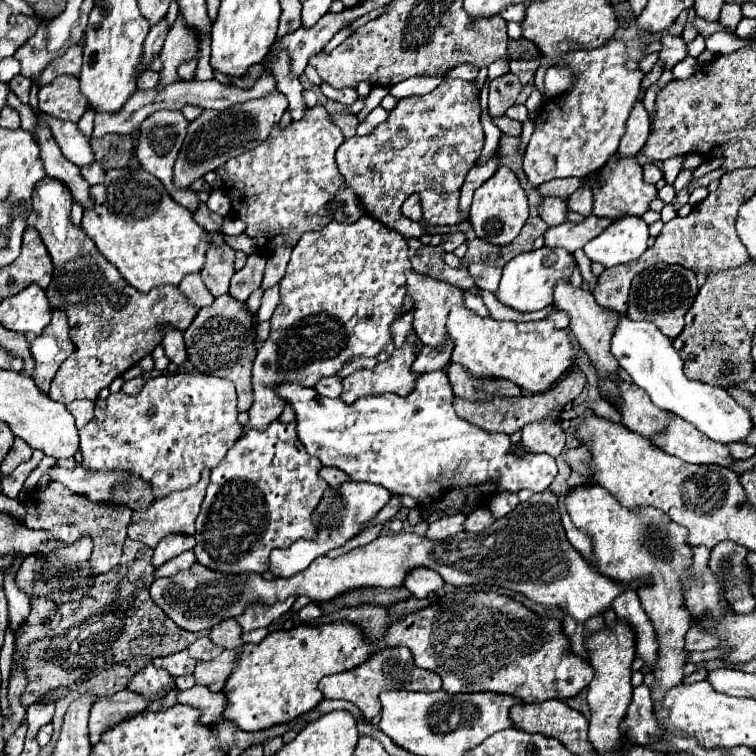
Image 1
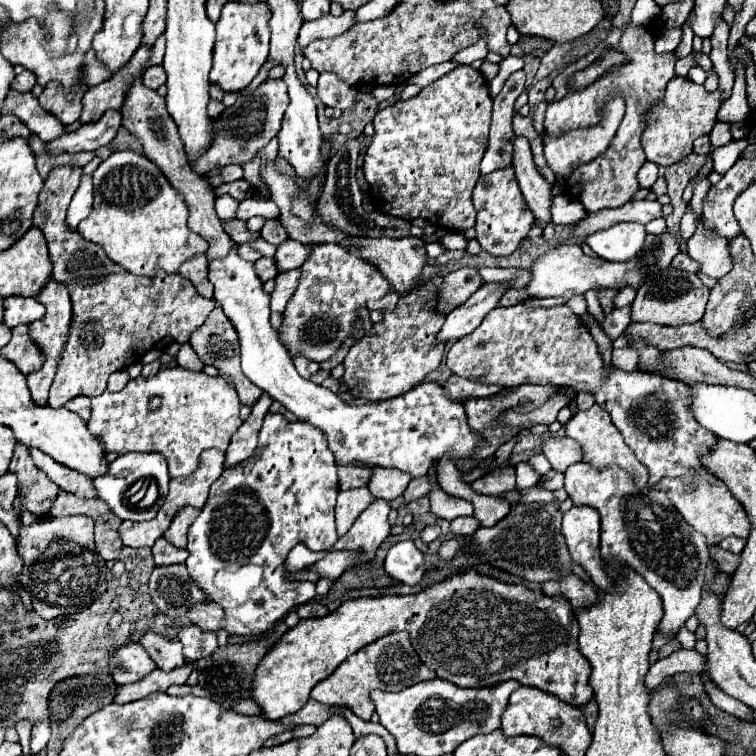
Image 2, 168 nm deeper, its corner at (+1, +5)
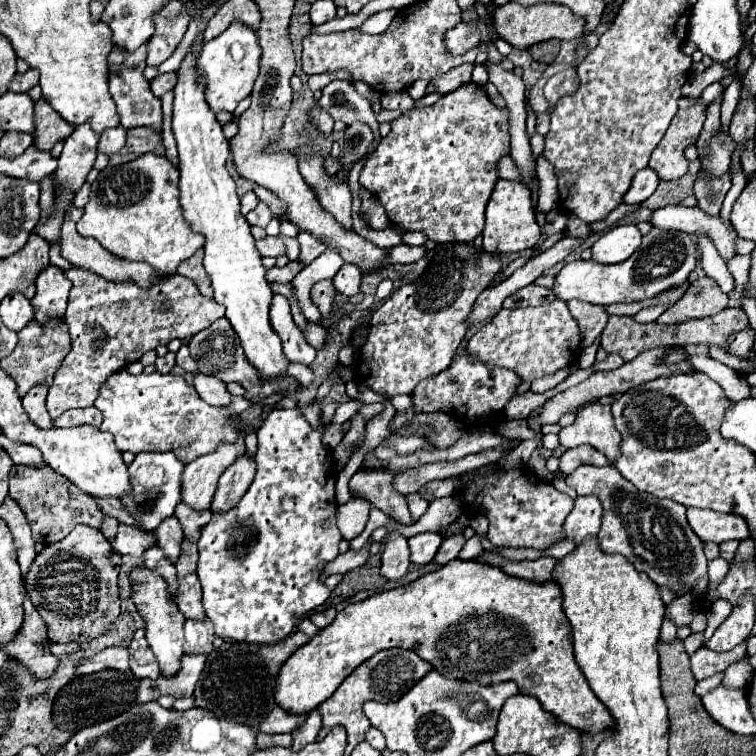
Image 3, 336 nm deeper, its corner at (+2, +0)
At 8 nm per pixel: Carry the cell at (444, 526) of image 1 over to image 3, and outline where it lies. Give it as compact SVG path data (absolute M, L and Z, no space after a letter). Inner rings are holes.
M423 532L417 536L409 538L409 548L411 548L411 562L413 564L429 564L439 550L443 538L437 532Z

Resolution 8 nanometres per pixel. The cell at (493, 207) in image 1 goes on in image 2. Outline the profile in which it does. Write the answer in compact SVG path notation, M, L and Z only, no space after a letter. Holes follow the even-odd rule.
M504 167L488 175L482 175L474 187L472 201L478 211L476 239L482 245L482 249L486 249L492 255L510 255L524 241L534 223L534 215L526 207L522 193L518 189L518 179L514 175L514 169Z

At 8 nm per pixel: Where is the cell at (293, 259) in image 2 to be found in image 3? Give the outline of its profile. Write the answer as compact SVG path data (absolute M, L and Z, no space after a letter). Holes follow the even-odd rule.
M301 232L299 234L299 244L301 244L301 254L299 260L307 266L311 264L319 254L323 254L327 250L327 244L323 244L323 240L315 240L309 232Z

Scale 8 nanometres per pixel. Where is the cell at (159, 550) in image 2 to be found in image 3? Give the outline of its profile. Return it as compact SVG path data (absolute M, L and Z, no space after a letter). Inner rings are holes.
M169 516L167 520L163 520L159 524L159 528L155 530L155 536L157 536L159 548L163 548L167 558L171 562L177 562L179 546L181 546L181 540L183 540L183 528L181 528L179 520L175 516Z

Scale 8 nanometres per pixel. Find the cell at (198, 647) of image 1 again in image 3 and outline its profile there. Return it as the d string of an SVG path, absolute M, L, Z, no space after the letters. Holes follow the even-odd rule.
M187 620L185 622L185 654L211 654L213 652L213 628L211 620Z

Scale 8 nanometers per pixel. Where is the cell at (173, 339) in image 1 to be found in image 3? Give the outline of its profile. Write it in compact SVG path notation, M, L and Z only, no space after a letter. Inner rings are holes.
M195 374L195 390L197 394L211 406L227 406L231 404L231 394L227 392L227 384L205 374Z

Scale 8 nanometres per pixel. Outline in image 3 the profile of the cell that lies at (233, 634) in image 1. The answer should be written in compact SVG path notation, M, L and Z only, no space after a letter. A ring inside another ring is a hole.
M183 540L179 562L175 562L177 568L177 606L185 614L185 618L193 620L205 620L203 604L201 604L201 584L195 576L195 564L199 560L197 544Z

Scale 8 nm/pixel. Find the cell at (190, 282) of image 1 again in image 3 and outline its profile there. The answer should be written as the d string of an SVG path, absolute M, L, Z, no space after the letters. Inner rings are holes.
M197 250L191 258L183 260L177 268L177 274L181 276L187 276L191 278L199 292L205 296L205 298L213 298L213 292L211 292L211 280L207 280L207 272L203 268L203 250Z

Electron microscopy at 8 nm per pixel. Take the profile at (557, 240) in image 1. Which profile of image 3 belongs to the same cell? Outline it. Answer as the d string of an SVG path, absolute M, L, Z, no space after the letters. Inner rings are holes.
M665 206L655 210L649 222L657 228L681 230L695 236L709 236L723 260L731 260L733 256L737 256L737 234L733 232L733 228L719 214L709 216L699 206Z

